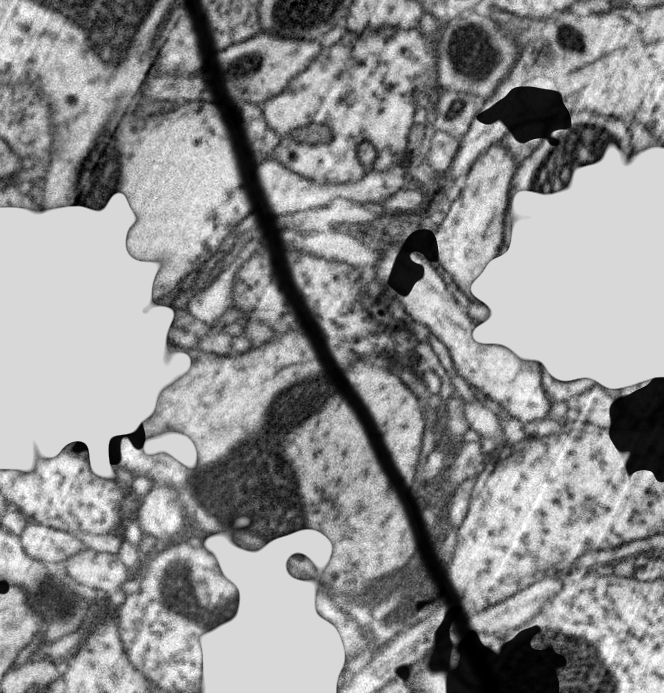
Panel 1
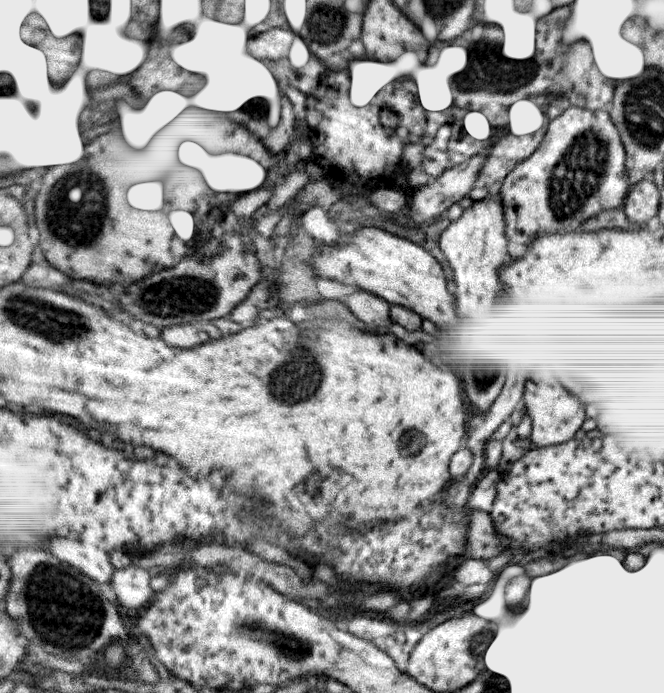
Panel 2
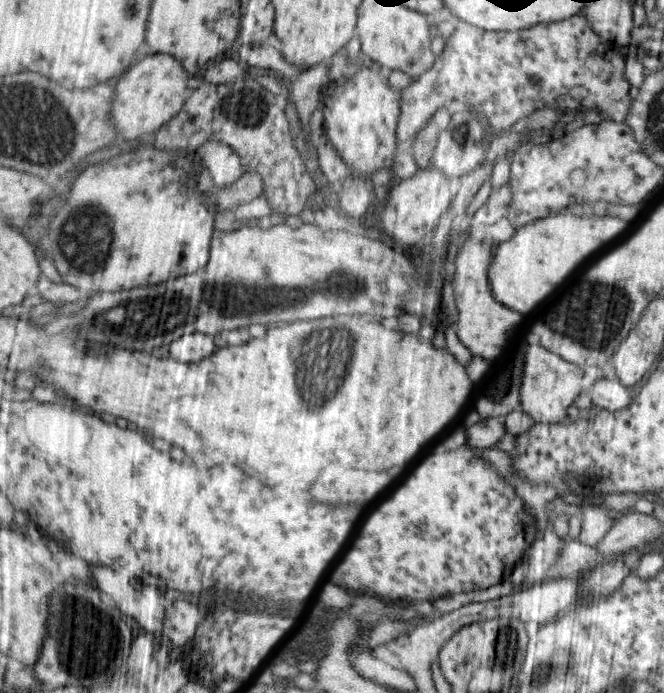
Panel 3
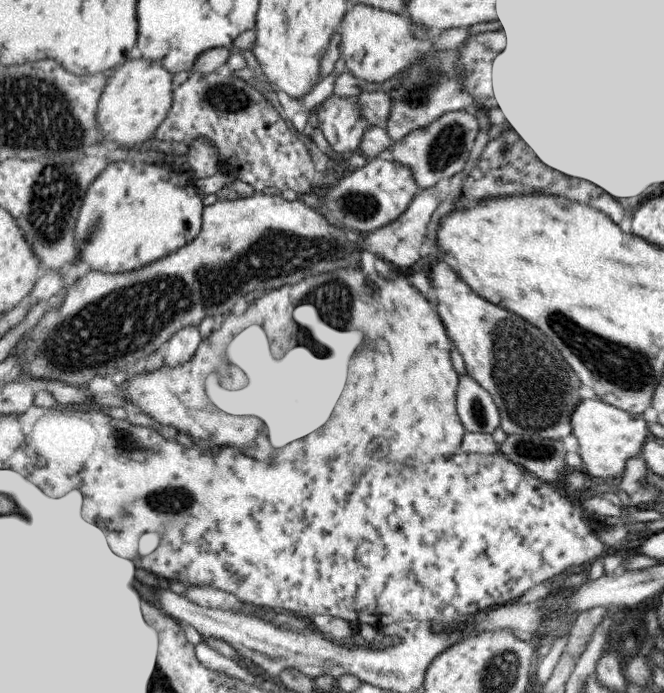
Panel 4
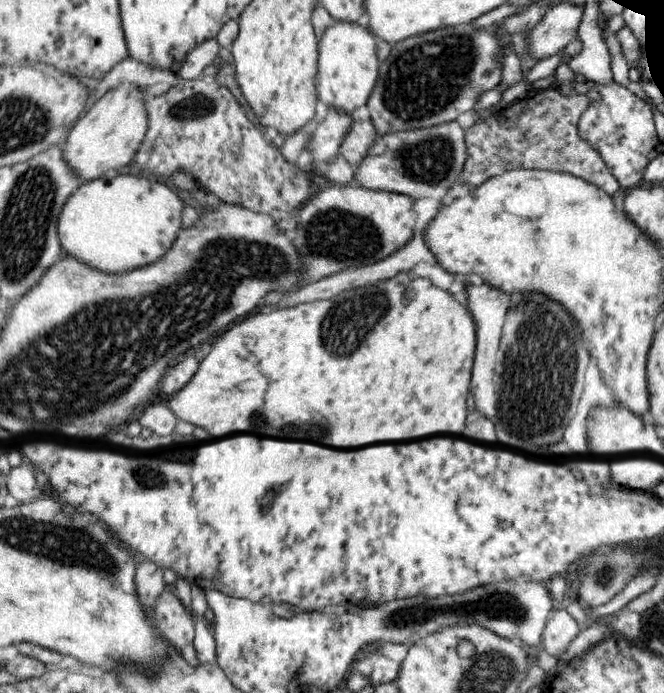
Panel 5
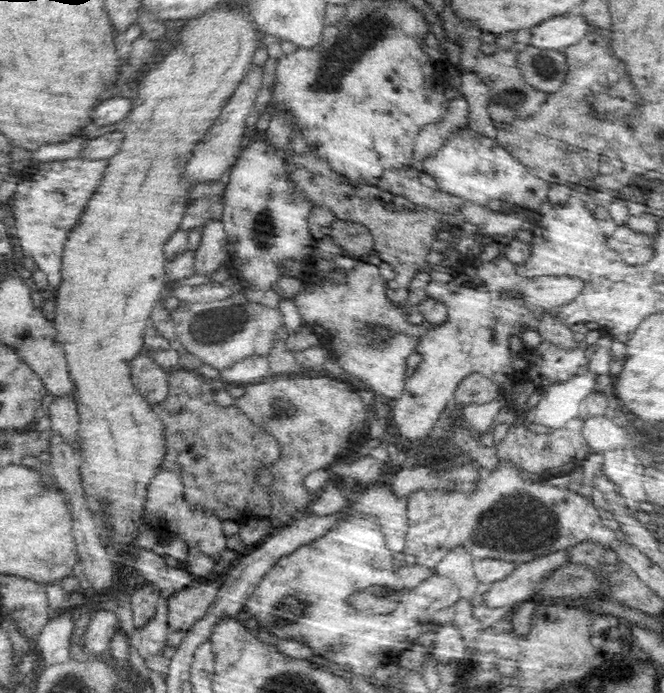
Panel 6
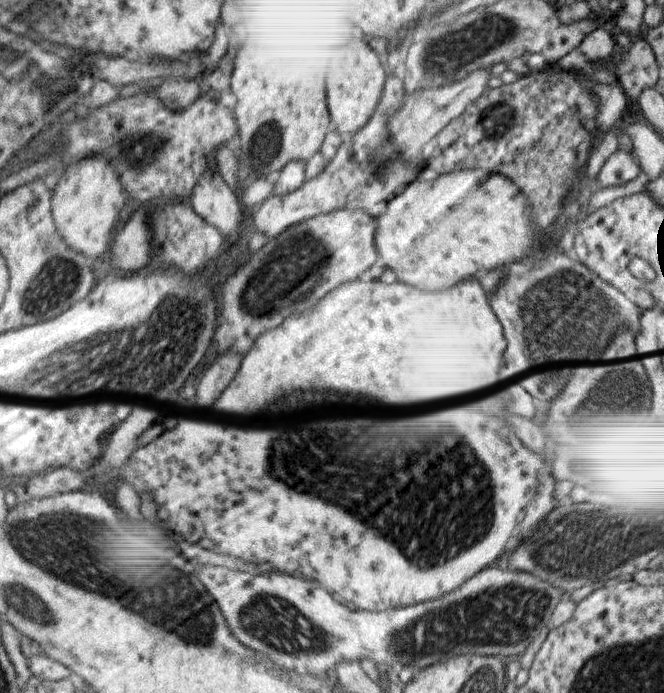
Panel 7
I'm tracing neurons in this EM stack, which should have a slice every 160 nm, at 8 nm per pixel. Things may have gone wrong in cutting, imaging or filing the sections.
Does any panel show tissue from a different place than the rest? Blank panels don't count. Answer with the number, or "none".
6

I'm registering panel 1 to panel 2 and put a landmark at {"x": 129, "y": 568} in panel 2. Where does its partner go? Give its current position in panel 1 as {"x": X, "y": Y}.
{"x": 130, "y": 568}

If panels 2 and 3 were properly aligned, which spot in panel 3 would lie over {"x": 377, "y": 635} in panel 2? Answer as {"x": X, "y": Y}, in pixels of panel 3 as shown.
{"x": 408, "y": 622}

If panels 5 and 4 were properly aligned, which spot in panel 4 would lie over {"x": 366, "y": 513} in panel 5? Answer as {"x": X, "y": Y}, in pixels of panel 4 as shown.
{"x": 374, "y": 527}

